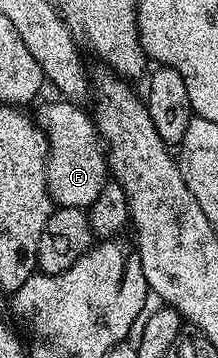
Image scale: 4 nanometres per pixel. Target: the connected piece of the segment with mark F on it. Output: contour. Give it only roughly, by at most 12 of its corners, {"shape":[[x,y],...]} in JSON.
{"shape":[[63,97],[38,122],[53,204],[88,209],[110,179],[93,116]]}

